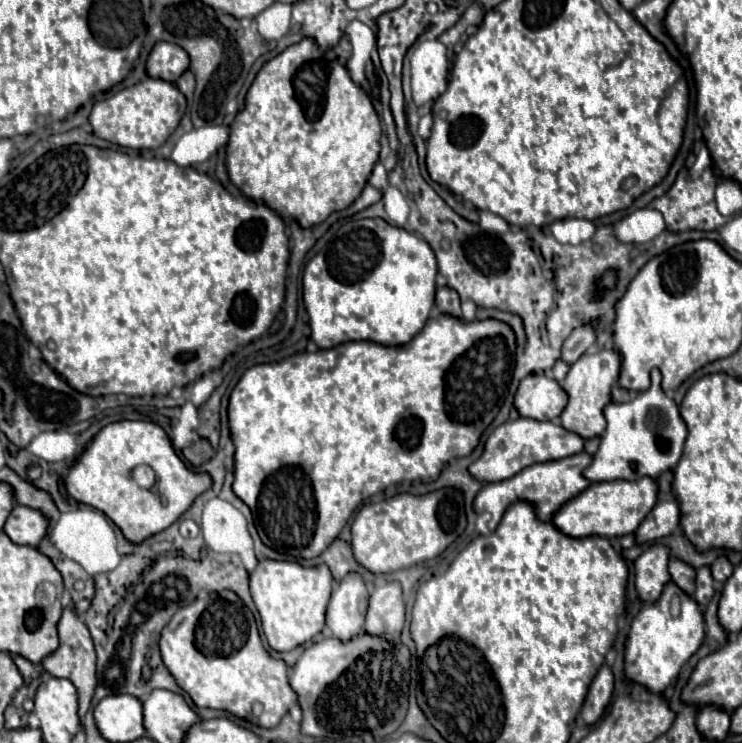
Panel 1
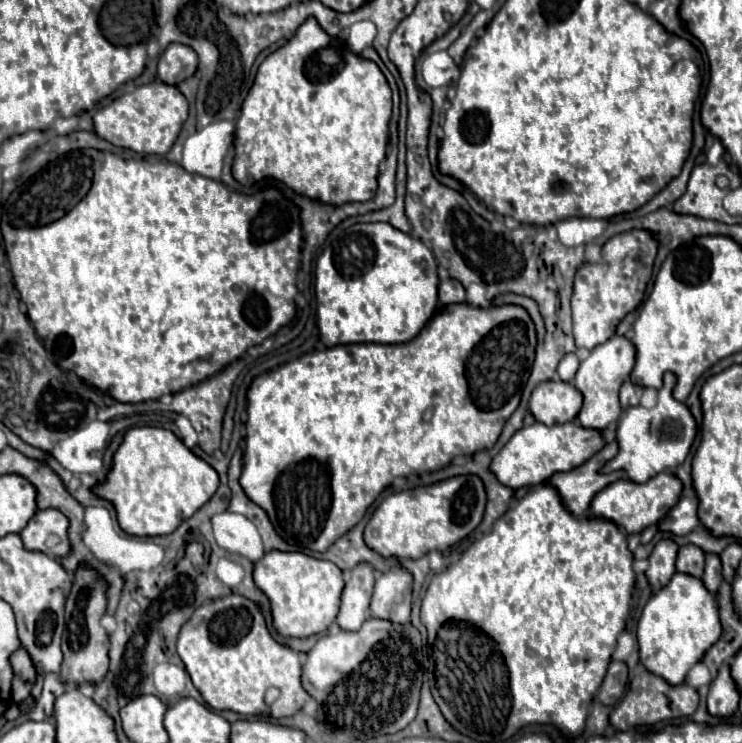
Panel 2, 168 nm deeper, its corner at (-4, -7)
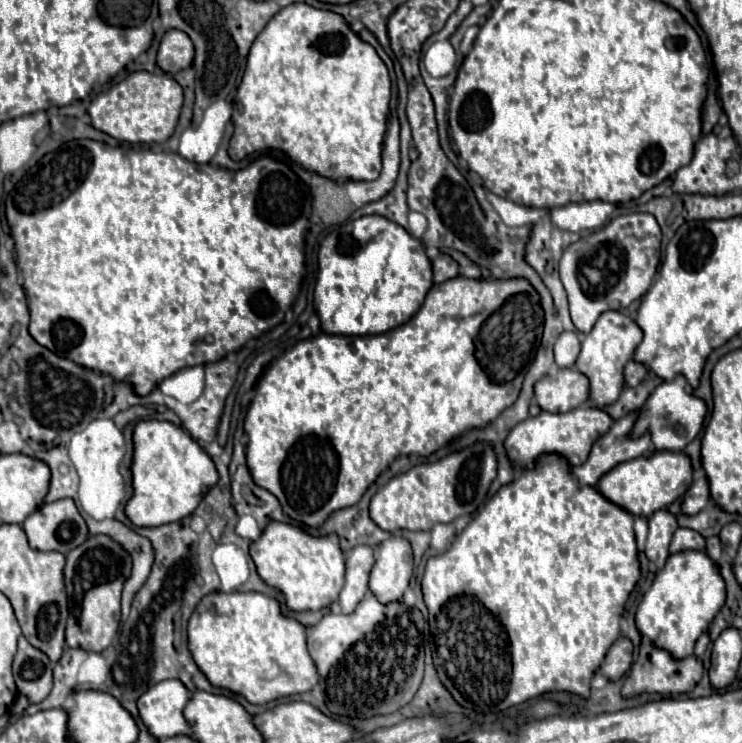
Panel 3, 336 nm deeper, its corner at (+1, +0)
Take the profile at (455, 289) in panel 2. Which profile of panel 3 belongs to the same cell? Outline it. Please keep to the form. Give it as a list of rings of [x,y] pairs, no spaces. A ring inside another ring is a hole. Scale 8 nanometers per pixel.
[[[440,254],[432,262],[432,266],[434,266],[434,284],[442,284],[442,282],[452,280],[452,278],[456,278],[460,274],[458,272],[458,264],[450,256],[446,256],[446,254]]]

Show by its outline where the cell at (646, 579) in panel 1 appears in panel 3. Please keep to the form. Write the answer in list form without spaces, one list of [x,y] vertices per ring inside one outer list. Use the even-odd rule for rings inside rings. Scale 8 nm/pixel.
[[[658,510],[650,516],[648,526],[650,528],[648,528],[648,540],[646,540],[646,556],[660,570],[664,568],[670,556],[668,546],[672,542],[672,536],[678,524],[676,524],[676,518],[668,510]]]

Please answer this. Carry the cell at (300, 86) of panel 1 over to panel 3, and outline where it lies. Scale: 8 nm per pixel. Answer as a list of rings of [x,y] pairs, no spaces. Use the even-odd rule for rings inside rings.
[[[304,2],[298,4],[290,4],[286,8],[282,8],[268,24],[266,28],[258,34],[258,38],[254,40],[250,54],[248,54],[248,62],[246,62],[246,72],[242,76],[242,82],[238,86],[238,94],[236,94],[236,102],[234,102],[234,112],[238,112],[242,116],[242,120],[238,120],[234,126],[234,136],[230,140],[230,148],[228,154],[234,162],[242,162],[246,156],[252,156],[256,152],[262,150],[270,150],[270,152],[282,152],[286,154],[292,162],[300,164],[302,168],[306,168],[308,172],[318,172],[320,176],[326,176],[330,180],[376,180],[380,170],[382,170],[382,160],[380,160],[380,152],[382,152],[382,138],[386,132],[386,116],[389,115],[389,102],[391,98],[391,81],[388,80],[388,68],[386,64],[380,60],[380,56],[376,54],[376,50],[362,42],[358,38],[358,34],[354,34],[350,30],[350,26],[342,20],[342,16],[334,14],[334,12],[326,12],[326,10],[318,10],[312,8]]]

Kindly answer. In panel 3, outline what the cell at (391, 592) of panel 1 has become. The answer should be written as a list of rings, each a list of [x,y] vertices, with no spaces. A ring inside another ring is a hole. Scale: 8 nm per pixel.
[[[392,536],[376,548],[376,564],[370,572],[370,590],[382,604],[402,600],[412,576],[412,548],[400,538]]]

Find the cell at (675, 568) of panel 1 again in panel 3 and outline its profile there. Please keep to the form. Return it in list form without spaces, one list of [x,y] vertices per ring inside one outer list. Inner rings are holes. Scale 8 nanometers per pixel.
[[[678,528],[674,532],[672,544],[670,544],[670,554],[678,554],[678,552],[686,552],[686,550],[704,550],[704,546],[706,546],[706,542],[696,530]]]

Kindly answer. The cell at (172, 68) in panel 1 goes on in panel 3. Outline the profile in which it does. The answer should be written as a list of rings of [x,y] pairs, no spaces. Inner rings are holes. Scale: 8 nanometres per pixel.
[[[168,30],[162,36],[160,48],[158,48],[158,66],[166,74],[176,74],[188,66],[192,66],[194,60],[194,46],[192,40],[182,30]]]

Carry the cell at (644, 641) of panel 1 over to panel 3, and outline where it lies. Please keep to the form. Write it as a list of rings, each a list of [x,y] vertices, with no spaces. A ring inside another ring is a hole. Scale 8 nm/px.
[[[704,552],[672,554],[666,566],[656,574],[654,584],[644,594],[636,610],[636,626],[642,636],[654,640],[658,648],[666,648],[674,660],[690,656],[696,640],[710,626],[714,616],[724,606],[726,588],[714,562]]]

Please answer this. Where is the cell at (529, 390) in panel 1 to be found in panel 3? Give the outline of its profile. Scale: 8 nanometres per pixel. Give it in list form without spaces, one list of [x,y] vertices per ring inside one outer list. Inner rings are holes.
[[[562,368],[554,376],[544,376],[534,384],[540,410],[568,412],[588,400],[588,378],[576,368]]]

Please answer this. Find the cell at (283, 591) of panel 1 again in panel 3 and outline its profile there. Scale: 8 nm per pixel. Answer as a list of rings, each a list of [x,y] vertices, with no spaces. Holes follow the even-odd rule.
[[[270,522],[262,536],[250,544],[250,556],[256,564],[258,576],[272,588],[284,594],[286,606],[292,612],[322,610],[330,606],[344,584],[344,554],[338,546],[338,538],[310,536],[296,526]]]

